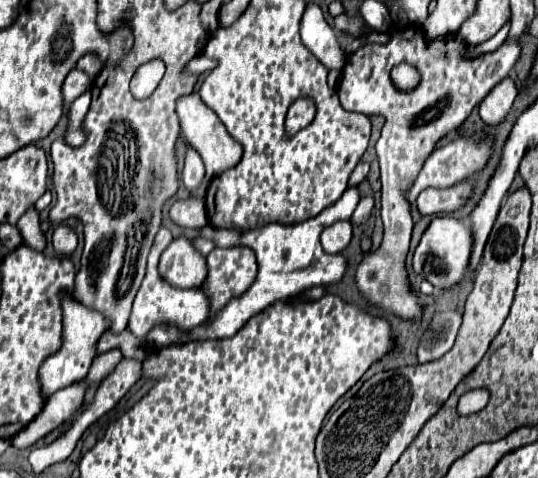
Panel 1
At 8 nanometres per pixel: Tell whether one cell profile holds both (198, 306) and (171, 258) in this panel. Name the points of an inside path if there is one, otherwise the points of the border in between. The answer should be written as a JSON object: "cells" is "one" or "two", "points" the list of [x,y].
{"cells":"two","points":[[174,239],[161,254],[158,263],[159,276],[171,286],[176,286],[176,288],[182,288],[183,290],[201,288]]}

